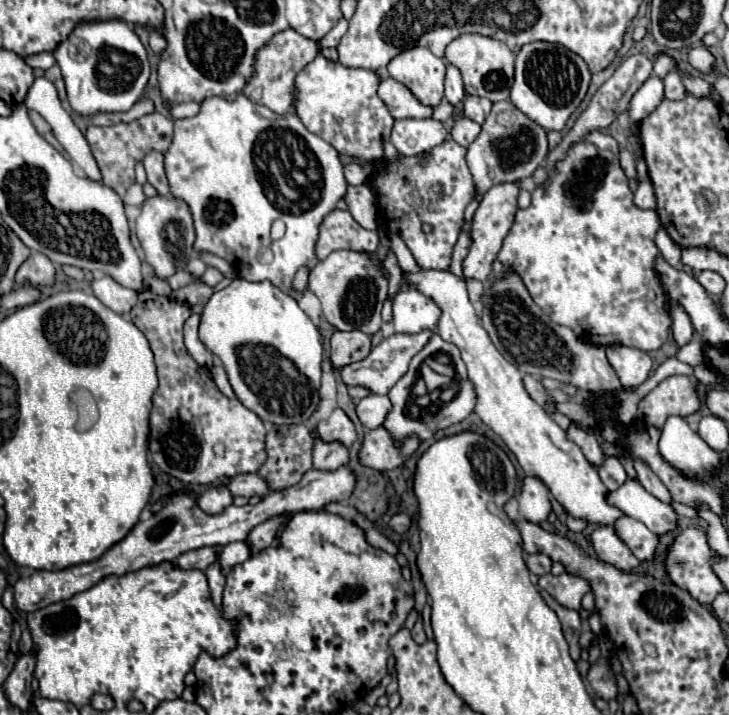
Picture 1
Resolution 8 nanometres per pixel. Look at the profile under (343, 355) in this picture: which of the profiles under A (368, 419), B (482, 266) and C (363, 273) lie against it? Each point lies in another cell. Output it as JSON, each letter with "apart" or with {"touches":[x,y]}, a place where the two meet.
{"A":"apart","B":"apart","C":{"touches":[354,329]}}

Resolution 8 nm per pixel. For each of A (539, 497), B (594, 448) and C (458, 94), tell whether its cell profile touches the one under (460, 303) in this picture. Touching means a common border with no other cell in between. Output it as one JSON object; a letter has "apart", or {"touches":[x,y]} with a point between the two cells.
{"A":{"touches":[543,483]},"B":{"touches":[581,450]},"C":"apart"}

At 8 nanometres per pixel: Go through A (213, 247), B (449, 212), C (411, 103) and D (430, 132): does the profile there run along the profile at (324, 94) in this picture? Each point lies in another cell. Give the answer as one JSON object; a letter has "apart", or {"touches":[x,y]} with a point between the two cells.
{"A":{"touches":[316,133]},"B":{"touches":[376,161]},"C":{"touches":[383,100]},"D":{"touches":[391,129]}}

